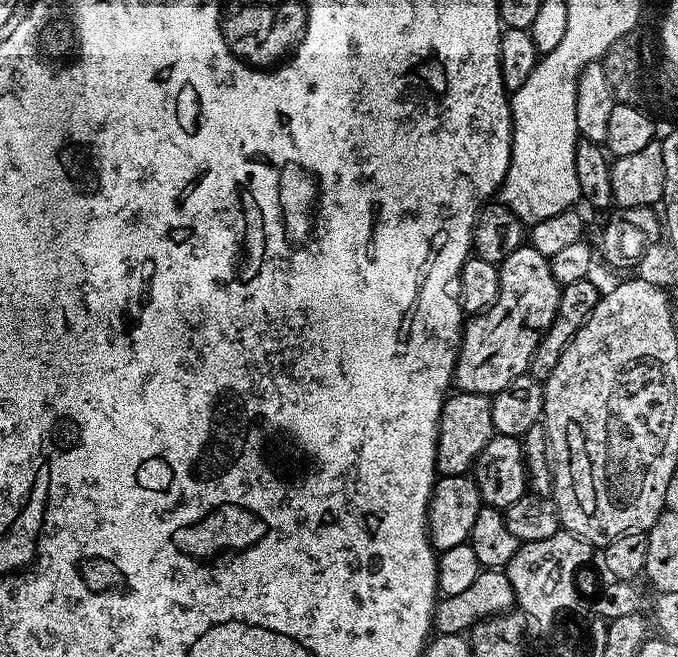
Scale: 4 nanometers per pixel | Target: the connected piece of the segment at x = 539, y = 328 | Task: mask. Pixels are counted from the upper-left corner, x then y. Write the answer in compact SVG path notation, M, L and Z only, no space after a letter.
M528 242L514 249L498 267L498 298L491 308L473 315L465 323L454 377L459 391L490 397L506 390L514 378L525 375L531 369L534 350L556 317L562 287L552 273L551 259L538 254L538 250L534 250Z

